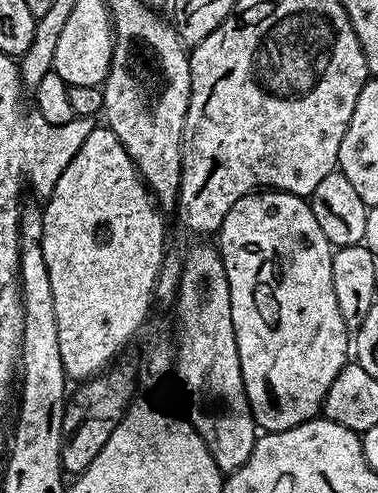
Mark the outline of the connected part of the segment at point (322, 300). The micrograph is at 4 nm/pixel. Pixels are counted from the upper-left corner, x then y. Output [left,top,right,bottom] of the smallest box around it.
[219,191,351,433]

